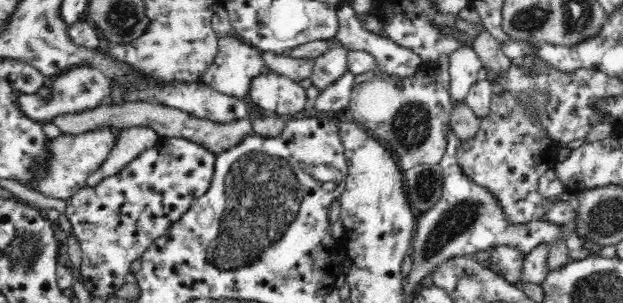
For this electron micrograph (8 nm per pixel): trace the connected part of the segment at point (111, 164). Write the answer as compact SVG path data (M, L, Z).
M150 126L119 128L114 147L110 149L106 160L100 164L98 170L88 175L86 187L95 187L104 178L121 171L138 154L154 147L159 139L157 131Z

